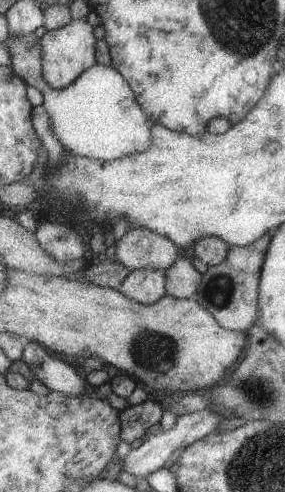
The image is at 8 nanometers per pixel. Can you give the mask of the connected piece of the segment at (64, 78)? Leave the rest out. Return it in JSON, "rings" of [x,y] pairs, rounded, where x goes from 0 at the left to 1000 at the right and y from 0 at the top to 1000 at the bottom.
{"rings":[[[302,37],[253,41],[239,51],[200,61],[165,61],[140,79],[140,91],[154,112],[154,157],[189,181],[249,175],[298,144],[344,130],[330,55]]]}

